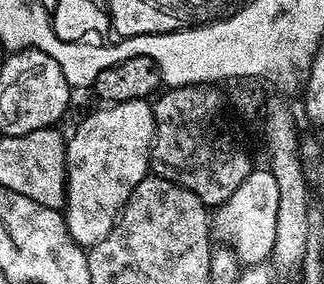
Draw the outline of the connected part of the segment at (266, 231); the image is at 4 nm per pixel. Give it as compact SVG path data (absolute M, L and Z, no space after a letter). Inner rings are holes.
M254 167L253 172L247 174L247 178L243 178L239 190L235 190L235 194L231 194L231 198L227 198L222 204L216 205L211 216L212 235L228 245L242 265L266 263L271 257L272 246L275 244L278 203L278 187L268 167Z

